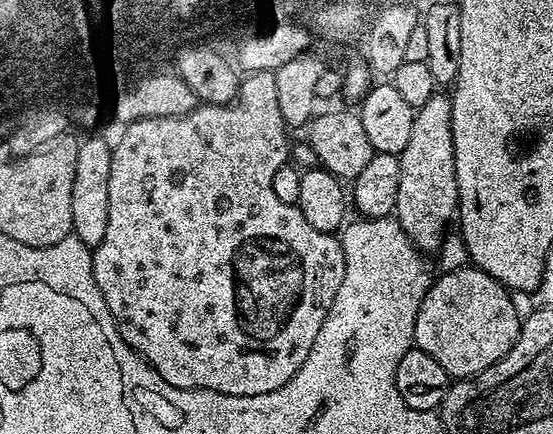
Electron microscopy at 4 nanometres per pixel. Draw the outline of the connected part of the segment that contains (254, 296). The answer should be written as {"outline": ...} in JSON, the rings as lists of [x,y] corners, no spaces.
{"outline":[[[272,71],[254,72],[246,75],[242,79],[241,87],[236,89],[235,99],[231,104],[201,104],[194,108],[192,112],[187,113],[186,116],[135,120],[131,124],[124,125],[123,131],[125,133],[113,144],[111,182],[107,186],[107,202],[109,203],[107,234],[103,234],[103,243],[98,248],[92,249],[95,282],[107,302],[107,310],[111,310],[111,314],[115,318],[123,342],[127,342],[127,346],[131,346],[164,380],[171,382],[171,386],[176,388],[202,388],[203,390],[215,390],[219,394],[231,394],[232,396],[254,396],[255,394],[267,394],[271,390],[279,390],[279,386],[291,382],[291,378],[295,378],[299,366],[303,366],[303,362],[307,362],[307,354],[311,354],[311,346],[315,346],[315,338],[319,335],[319,326],[323,326],[323,322],[335,302],[335,294],[339,294],[339,282],[343,282],[345,259],[343,258],[340,239],[334,233],[315,230],[315,226],[311,226],[311,222],[307,222],[307,218],[303,218],[303,214],[297,209],[297,205],[279,202],[275,190],[271,187],[271,182],[275,178],[275,170],[282,168],[291,156],[290,129],[285,123],[283,114],[279,114],[279,90],[275,90],[274,73]]]}

